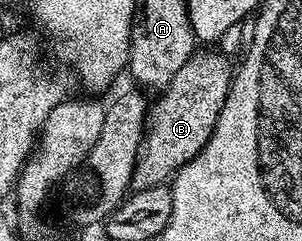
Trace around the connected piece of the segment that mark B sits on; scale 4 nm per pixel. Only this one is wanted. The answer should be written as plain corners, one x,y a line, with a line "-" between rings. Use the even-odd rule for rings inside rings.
215,49
196,50
189,61
177,69
171,84
160,94
163,96
150,108
149,126
131,174
131,191
166,184
209,141
233,78
230,61
221,52
211,50

